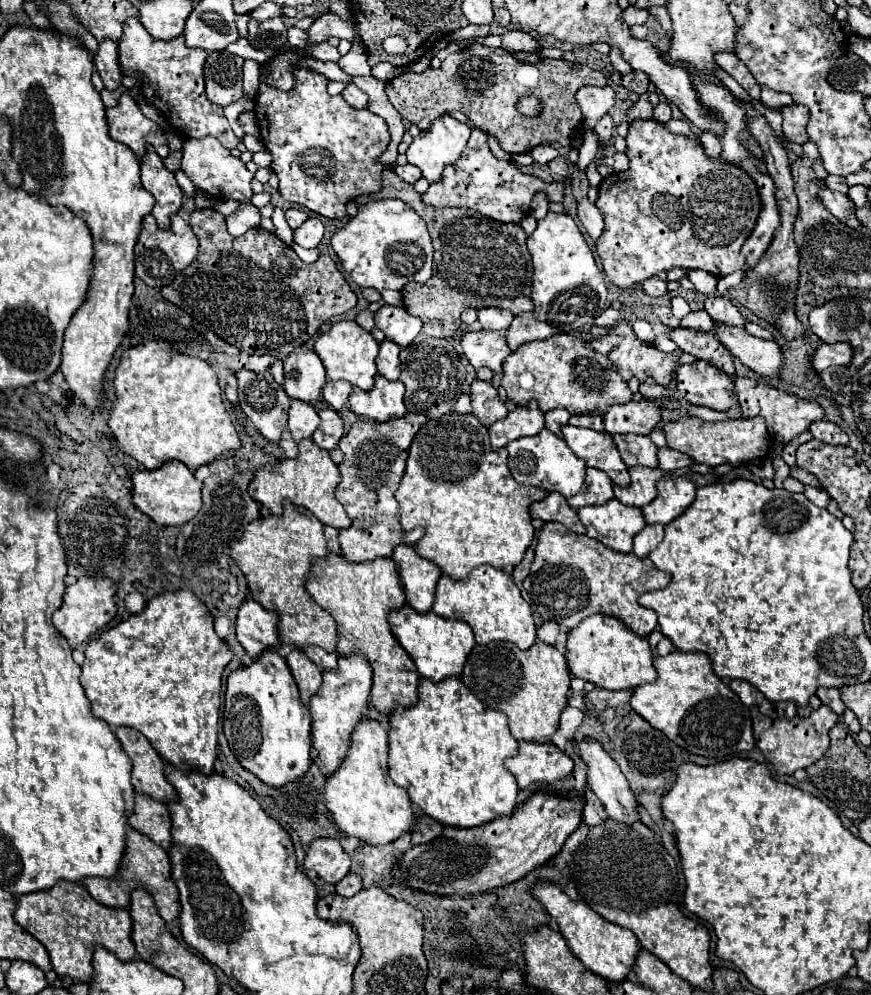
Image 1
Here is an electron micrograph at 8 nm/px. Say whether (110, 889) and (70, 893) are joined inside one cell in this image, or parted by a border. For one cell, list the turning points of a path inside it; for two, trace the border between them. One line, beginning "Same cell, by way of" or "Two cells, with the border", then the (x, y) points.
Two cells, with the border (82, 883), (97, 902), (111, 908), (127, 908)

